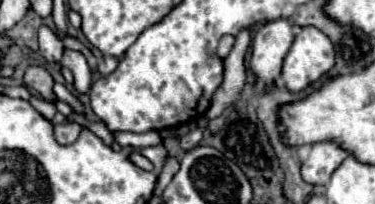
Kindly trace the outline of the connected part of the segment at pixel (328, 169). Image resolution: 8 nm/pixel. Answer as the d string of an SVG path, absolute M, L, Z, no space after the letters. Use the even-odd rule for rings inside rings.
M317 143L311 147L309 157L301 165L301 175L305 183L327 185L333 171L349 153L343 151L337 143Z

